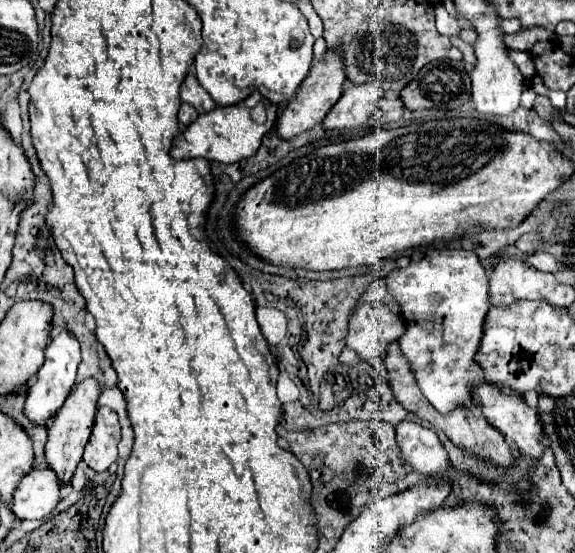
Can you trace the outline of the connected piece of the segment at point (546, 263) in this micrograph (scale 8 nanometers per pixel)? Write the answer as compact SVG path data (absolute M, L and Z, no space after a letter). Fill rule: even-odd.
M537 252L537 254L533 254L533 256L529 256L529 258L527 258L527 262L531 262L537 270L559 272L559 270L555 270L555 260L559 262L559 258L555 258L555 256L553 256L553 254L549 254L549 252Z

